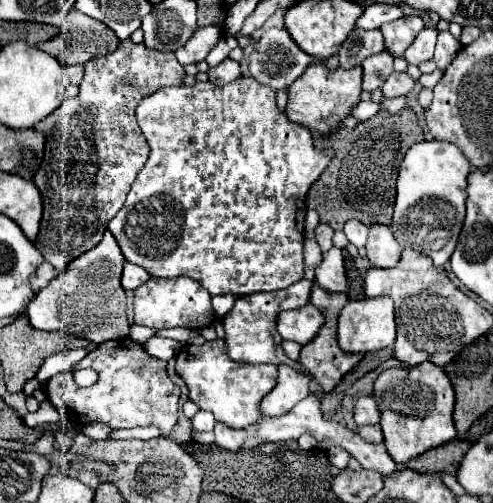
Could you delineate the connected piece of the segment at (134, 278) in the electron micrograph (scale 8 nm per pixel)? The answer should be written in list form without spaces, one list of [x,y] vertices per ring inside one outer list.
[[[124,263],[124,271],[122,271],[122,287],[126,291],[134,291],[138,289],[140,285],[144,285],[146,281],[150,279],[148,271],[138,267],[138,265],[132,265],[132,263]]]

